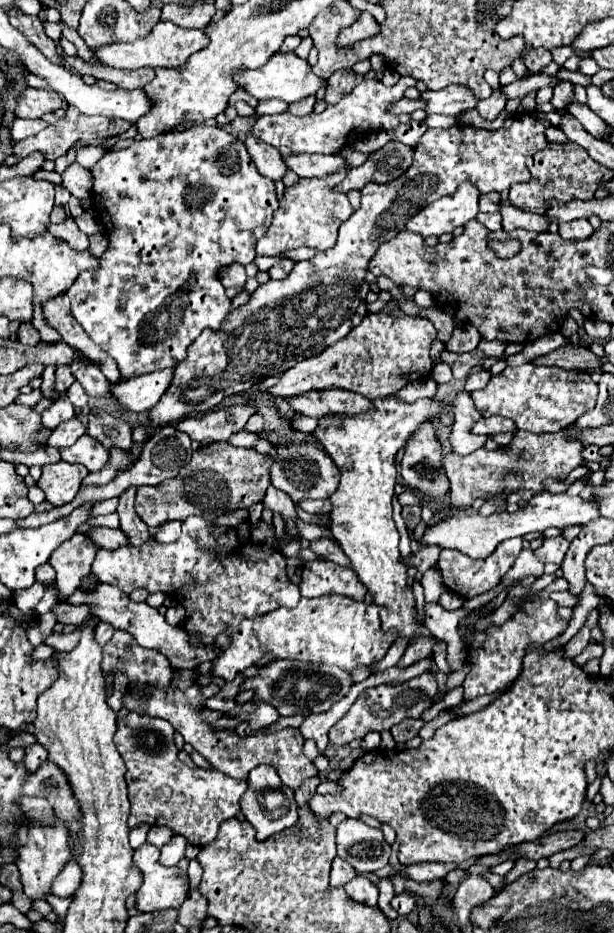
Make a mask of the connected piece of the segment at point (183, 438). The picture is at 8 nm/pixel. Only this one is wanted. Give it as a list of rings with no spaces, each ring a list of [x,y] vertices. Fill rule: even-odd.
[[[166,426],[166,428],[162,428],[160,432],[156,432],[156,436],[152,436],[152,438],[144,444],[142,456],[138,458],[136,466],[128,468],[126,472],[122,472],[118,478],[114,478],[112,482],[108,482],[108,484],[104,484],[104,486],[88,486],[88,488],[80,488],[80,492],[76,494],[76,498],[74,498],[72,502],[68,502],[68,504],[64,504],[64,506],[60,506],[60,508],[52,508],[50,512],[30,514],[28,518],[18,520],[18,526],[30,526],[30,528],[34,528],[34,526],[42,526],[42,524],[54,522],[54,520],[58,520],[58,518],[70,514],[76,506],[82,506],[84,502],[90,502],[90,500],[100,502],[100,500],[106,500],[106,498],[120,496],[120,494],[122,494],[124,490],[128,490],[130,486],[136,486],[136,488],[138,488],[138,486],[144,486],[144,484],[152,484],[152,486],[154,486],[154,484],[160,484],[160,482],[164,482],[164,480],[176,476],[176,474],[180,472],[180,468],[186,466],[186,464],[190,462],[190,458],[192,458],[192,448],[190,448],[190,438],[188,438],[188,434],[176,430],[174,426]]]

